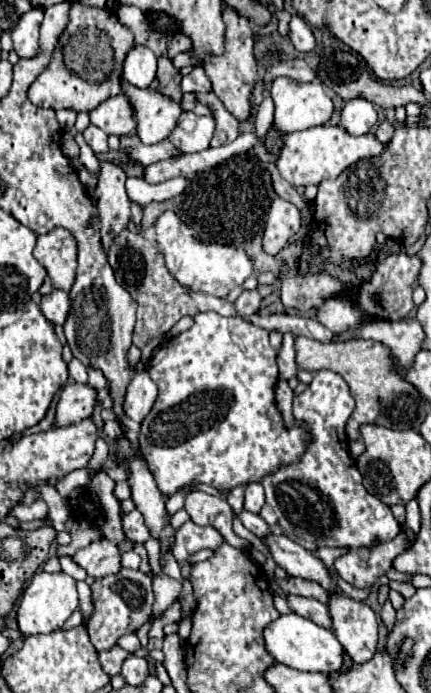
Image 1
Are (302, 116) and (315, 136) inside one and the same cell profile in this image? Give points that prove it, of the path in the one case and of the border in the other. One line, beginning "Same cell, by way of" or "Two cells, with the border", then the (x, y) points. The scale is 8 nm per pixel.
Two cells, with the border (283, 132), (296, 132), (304, 129), (309, 129), (310, 127), (319, 127), (320, 125), (328, 124)

